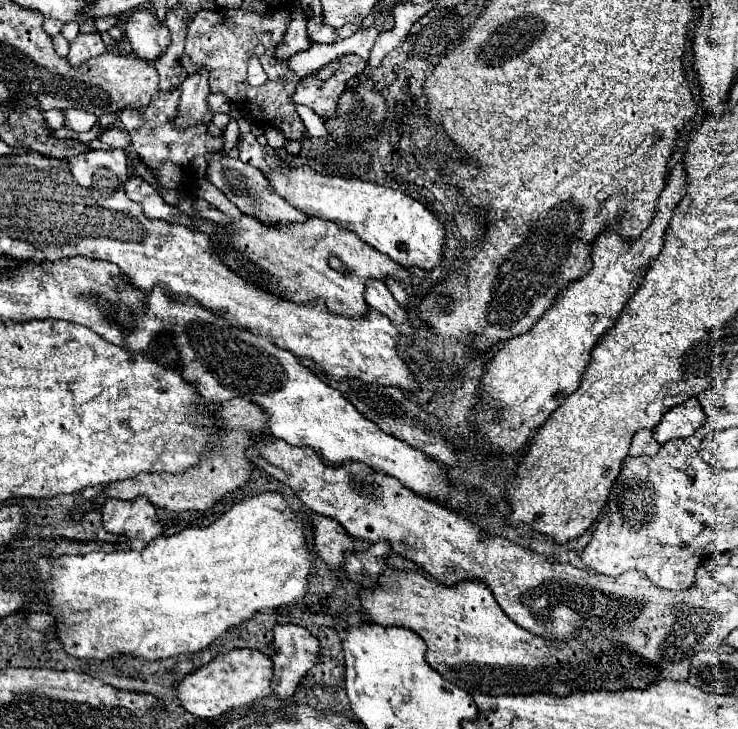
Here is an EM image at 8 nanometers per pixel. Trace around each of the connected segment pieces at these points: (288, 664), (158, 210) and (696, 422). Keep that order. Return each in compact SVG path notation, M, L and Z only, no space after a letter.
M276 624L274 626L274 696L290 698L298 680L306 676L322 660L320 642L304 626Z
M130 178L126 184L126 194L138 202L146 214L146 218L160 218L160 220L170 220L170 222L180 222L190 226L192 220L182 214L180 210L176 210L174 206L168 206L160 192L156 188L152 188L148 182L144 182L142 178Z
M696 398L674 406L662 418L662 422L654 428L654 440L664 444L672 438L688 438L696 432L696 428L704 422L704 410Z

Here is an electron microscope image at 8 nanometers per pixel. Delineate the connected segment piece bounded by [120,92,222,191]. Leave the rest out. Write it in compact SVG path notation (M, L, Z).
M160 92L156 100L152 100L152 104L148 104L148 108L144 110L124 108L124 112L120 114L120 120L130 134L132 146L138 152L140 160L156 170L156 178L160 186L164 186L165 189L186 191L193 175L188 175L190 170L184 170L184 168L190 166L192 158L198 154L220 152L222 138L210 138L206 128L192 128L192 132L176 132L174 128L170 128L170 118L172 118L172 112L176 112L176 104L178 104L178 92Z

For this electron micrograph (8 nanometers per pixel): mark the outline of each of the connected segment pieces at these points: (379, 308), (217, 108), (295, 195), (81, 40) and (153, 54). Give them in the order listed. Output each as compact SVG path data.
M368 280L366 290L364 290L364 300L368 302L370 308L374 308L376 312L388 316L392 320L392 324L396 324L396 328L406 334L406 336L414 336L414 326L408 320L404 308L394 300L392 292L386 288L384 282L378 280Z
M222 94L208 96L208 104L212 104L212 112L224 112L224 114L228 114L228 110L230 110L230 102Z
M280 164L264 172L278 196L288 200L294 208L336 222L338 226L360 234L364 242L390 256L396 264L404 268L418 266L422 270L434 270L442 264L446 230L432 210L422 202L406 196L400 190L392 190L374 182L364 182L356 178L340 178L334 174L322 174L304 166Z
M78 34L74 42L70 42L70 52L68 52L68 62L74 68L80 68L92 58L98 58L100 54L106 52L106 44L102 42L100 34Z
M148 8L134 10L124 22L124 32L132 44L132 50L142 60L156 60L172 42L166 22L160 22Z

